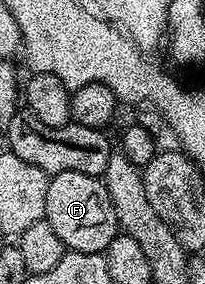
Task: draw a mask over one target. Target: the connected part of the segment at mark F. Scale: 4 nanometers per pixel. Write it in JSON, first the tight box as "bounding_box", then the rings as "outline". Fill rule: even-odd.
{"bounding_box":[45,171,120,254],"outline":[[[79,171],[59,172],[48,180],[45,219],[49,227],[57,231],[64,248],[83,254],[106,252],[109,243],[120,230],[116,209],[102,180]]]}

